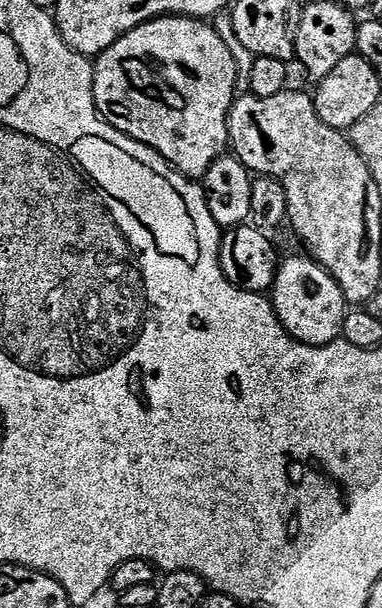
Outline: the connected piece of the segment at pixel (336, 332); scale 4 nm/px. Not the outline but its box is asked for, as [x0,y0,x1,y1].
[270,254,346,347]

